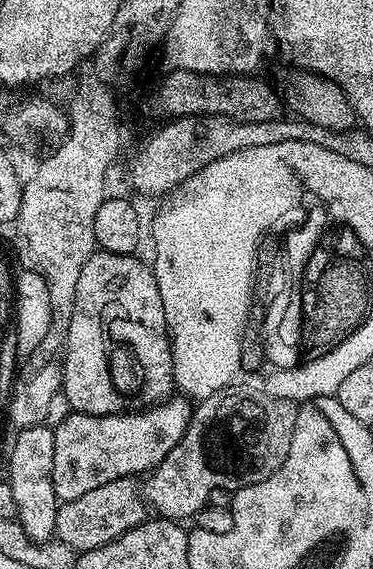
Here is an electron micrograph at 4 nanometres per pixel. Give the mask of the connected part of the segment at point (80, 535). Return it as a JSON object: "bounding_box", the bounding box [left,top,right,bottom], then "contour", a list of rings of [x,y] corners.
{"bounding_box":[54,477,150,553],"contour":[[[136,477],[114,479],[110,483],[102,483],[102,487],[94,491],[86,491],[86,495],[78,495],[78,499],[59,502],[54,519],[55,540],[85,553],[118,539],[126,531],[149,520],[150,506],[141,486],[139,489],[136,483]]]}

